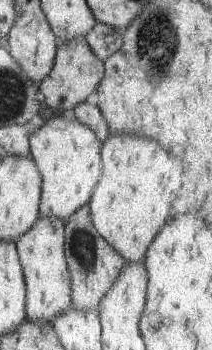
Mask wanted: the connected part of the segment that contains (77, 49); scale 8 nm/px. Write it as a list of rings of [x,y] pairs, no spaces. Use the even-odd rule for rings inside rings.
[[[87,37],[69,38],[67,41],[59,41],[54,66],[41,82],[40,91],[50,108],[60,112],[74,112],[74,108],[81,102],[95,98],[101,80],[105,78],[105,72],[105,61],[94,54]]]

